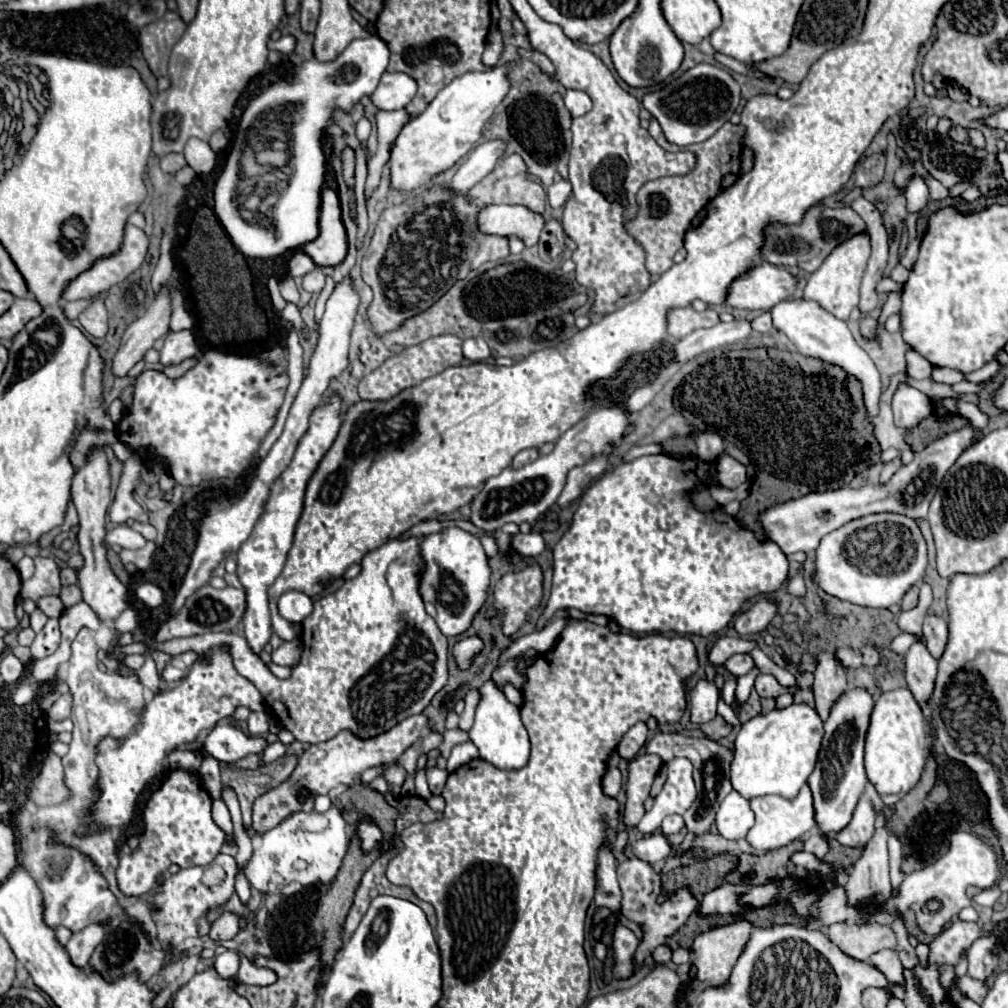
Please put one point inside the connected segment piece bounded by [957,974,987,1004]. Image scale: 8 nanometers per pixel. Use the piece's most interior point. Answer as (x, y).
(975, 989)

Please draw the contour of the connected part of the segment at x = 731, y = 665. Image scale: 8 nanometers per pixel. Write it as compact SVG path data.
M733 654L723 662L723 668L729 670L733 676L743 676L743 674L749 674L755 668L755 664L753 664L753 658L747 654Z

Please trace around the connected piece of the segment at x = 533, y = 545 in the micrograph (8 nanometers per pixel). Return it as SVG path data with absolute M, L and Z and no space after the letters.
M539 532L513 536L513 550L523 554L523 556L535 558L535 556L539 556L543 552L543 548L545 548L545 542L543 542L543 536Z

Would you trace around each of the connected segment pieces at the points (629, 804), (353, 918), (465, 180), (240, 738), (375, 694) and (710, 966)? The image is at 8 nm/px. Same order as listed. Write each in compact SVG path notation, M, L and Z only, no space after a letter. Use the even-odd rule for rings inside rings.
M639 754L629 760L627 766L627 784L625 784L625 806L623 806L623 824L625 828L637 826L645 814L644 803L649 796L649 788L663 766L663 760L657 754Z
M393 848L387 850L387 852L383 852L383 854L371 864L371 868L363 874L361 884L359 884L359 888L357 888L357 892L355 892L353 906L351 906L351 910L349 910L349 914L347 914L345 924L343 924L343 928L345 928L345 936L351 936L351 934L357 930L357 926L359 926L363 914L365 914L367 908L369 908L369 902L371 902L375 896L379 896L379 894L391 894L391 896L405 898L405 900L415 902L417 906L421 906L421 908L425 910L429 924L435 926L435 908L433 908L429 902L419 900L419 898L413 894L411 888L395 886L395 884L391 884L391 882L387 880L387 876L385 876L385 868L387 868L387 862L391 860L393 854L395 854Z
M487 140L479 144L461 164L457 174L453 176L449 188L457 194L467 194L481 178L485 178L499 162L499 158L505 154L505 142L503 140Z
M219 722L203 740L203 756L211 756L217 762L237 762L249 754L261 754L265 750L263 738L243 734L231 722Z
M393 538L393 540L385 542L383 546L379 546L377 550L369 552L369 554L363 558L363 562L361 562L361 572L359 572L359 576L355 576L353 580L345 580L345 584L343 584L337 592L327 594L327 596L315 600L311 616L307 616L307 618L303 620L303 648L305 648L305 652L301 654L301 660L291 668L291 676L289 676L287 680L275 678L275 676L267 670L267 666L263 664L263 660L261 660L255 652L251 652L251 648L247 646L245 638L235 632L208 632L202 636L191 636L191 638L171 638L171 640L165 640L165 642L155 642L151 650L161 650L161 652L165 652L165 654L175 656L175 654L181 654L181 652L187 652L187 650L191 650L191 652L205 652L205 650L209 650L209 648L227 644L227 646L231 648L231 654L233 654L233 662L235 662L237 672L239 672L241 676L245 676L249 682L255 684L255 688L261 692L261 698L265 700L265 706L269 708L269 712L271 712L271 714L277 718L277 722L279 722L285 730L289 730L299 742L319 744L319 742L331 740L331 738L337 736L337 732L341 732L341 730L349 730L349 732L353 732L357 738L363 738L363 740L375 738L375 736L387 732L389 728L393 728L397 722L401 722L401 720L405 720L405 718L409 718L409 716L413 716L413 714L421 714L421 712L429 706L429 702L433 700L433 696L447 684L447 652L449 652L447 648L449 648L449 646L447 646L447 638L445 638L445 636L441 634L441 630L437 628L435 620L425 612L423 600L421 600L421 596L419 596L419 576L417 576L417 574L419 574L421 568L423 568L423 562L421 562L421 558L419 558L419 540L417 540L417 538L409 538L409 540L403 540L403 542L399 542L399 540Z
M739 920L729 926L719 926L709 932L699 934L691 946L691 962L697 968L697 980L709 982L709 986L723 986L729 980L729 974L731 974L739 954L745 948L745 944L751 936L751 930L753 930L753 926L749 922Z

